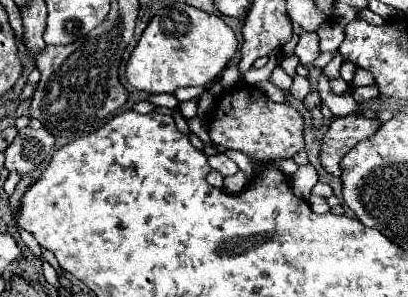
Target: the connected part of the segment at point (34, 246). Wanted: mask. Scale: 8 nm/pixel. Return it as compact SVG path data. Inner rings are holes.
M18 228L18 232L20 232L20 238L26 242L26 246L36 254L36 258L40 258L42 260L42 252L40 252L40 244L36 242L36 238L28 232L28 230L24 230L24 228Z

